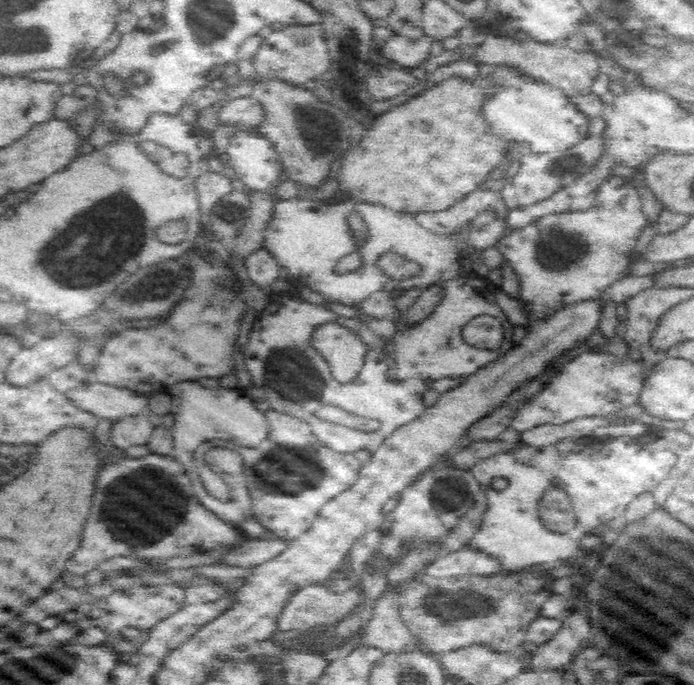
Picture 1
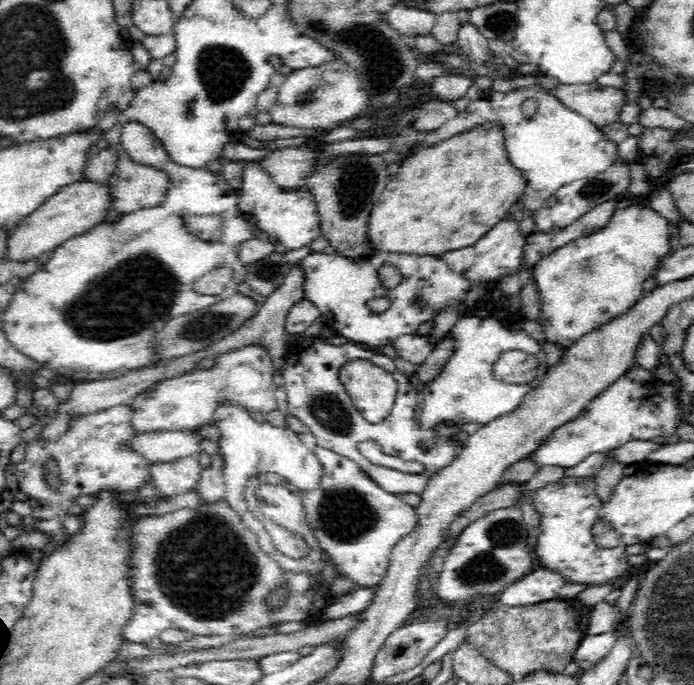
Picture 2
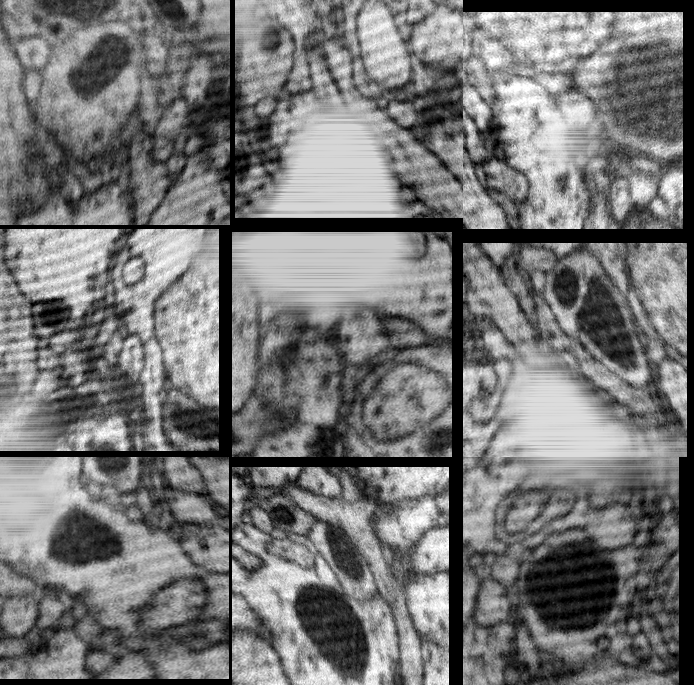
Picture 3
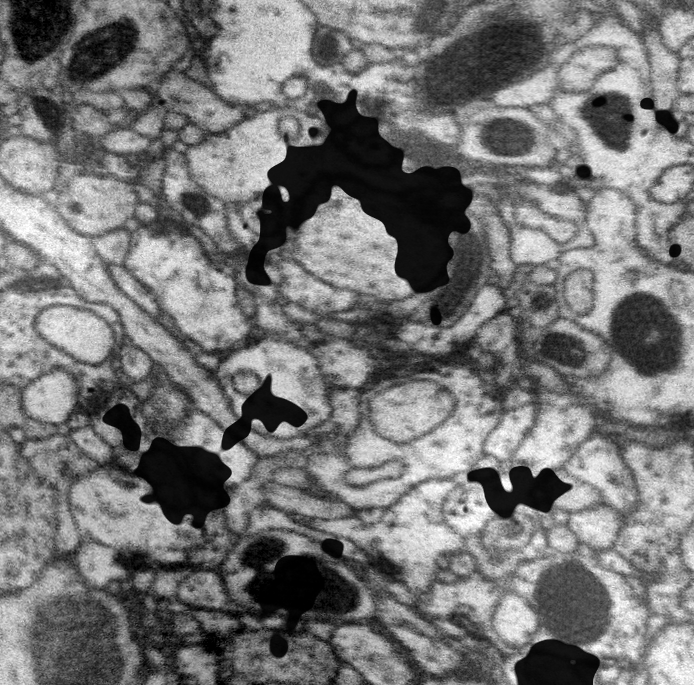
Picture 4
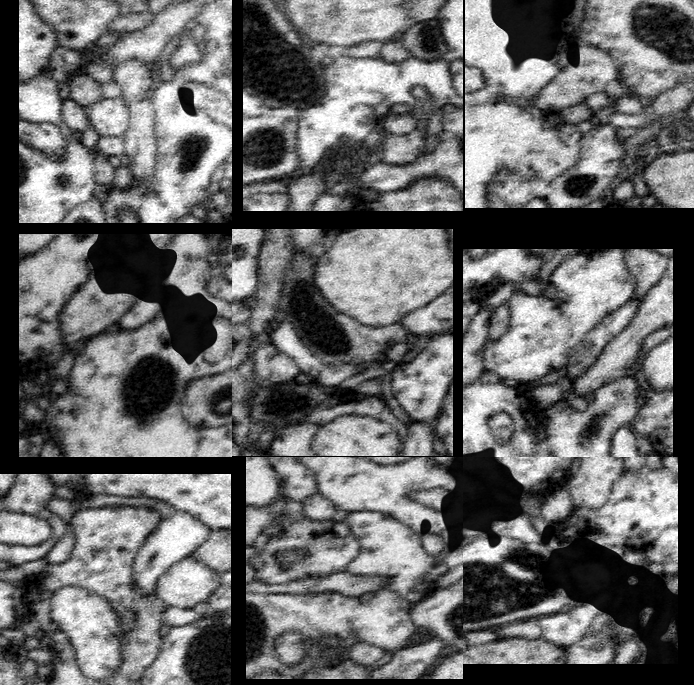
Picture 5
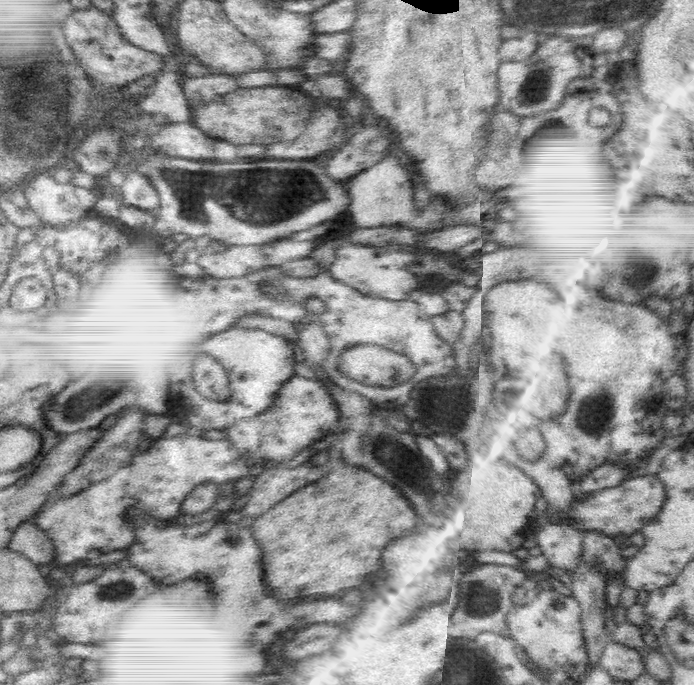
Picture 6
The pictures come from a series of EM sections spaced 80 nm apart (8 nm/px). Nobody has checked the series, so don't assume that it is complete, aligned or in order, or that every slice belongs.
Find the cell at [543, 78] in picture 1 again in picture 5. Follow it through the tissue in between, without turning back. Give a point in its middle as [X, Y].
[593, 69]

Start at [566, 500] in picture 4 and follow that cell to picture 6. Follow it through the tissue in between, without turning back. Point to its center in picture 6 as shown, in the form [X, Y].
[523, 261]

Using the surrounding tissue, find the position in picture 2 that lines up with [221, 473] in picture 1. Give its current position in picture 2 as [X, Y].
[280, 521]

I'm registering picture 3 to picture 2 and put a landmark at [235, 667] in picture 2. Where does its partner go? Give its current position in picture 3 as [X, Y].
[665, 570]

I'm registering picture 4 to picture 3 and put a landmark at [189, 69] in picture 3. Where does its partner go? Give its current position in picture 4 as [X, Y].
[102, 129]

